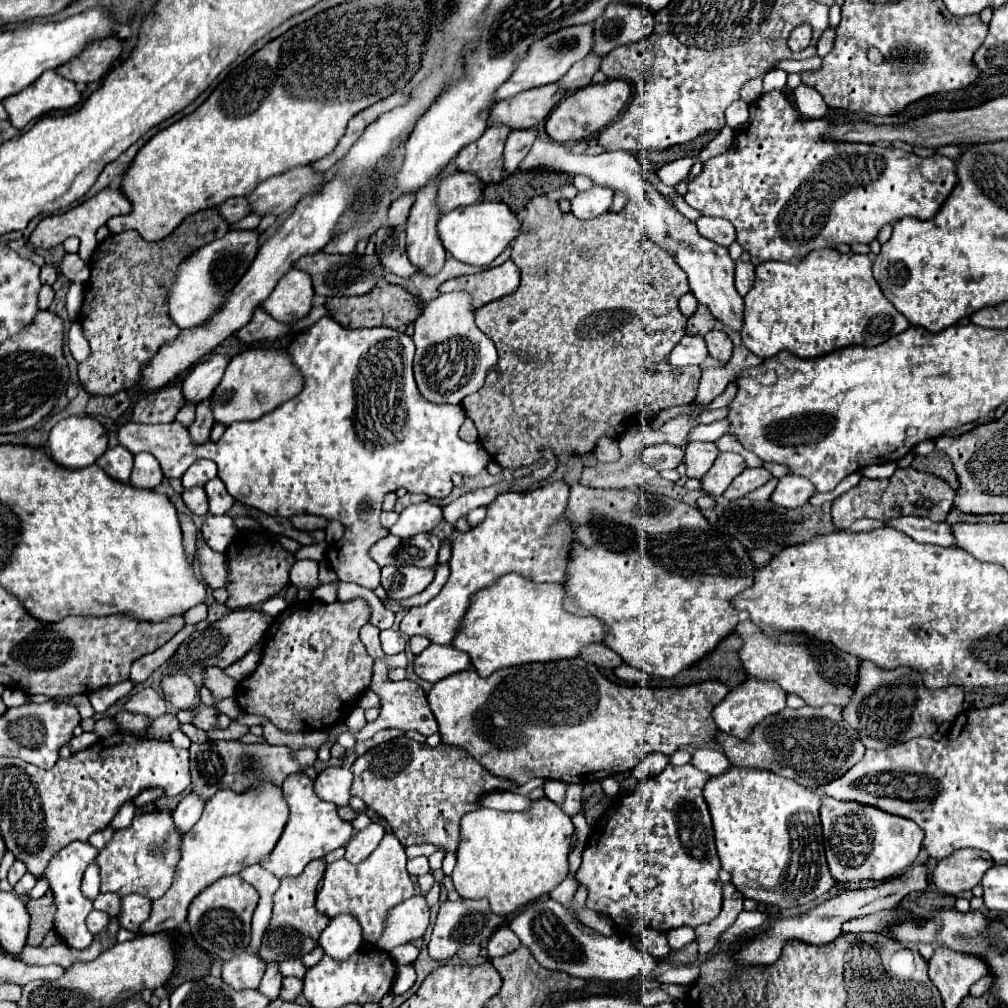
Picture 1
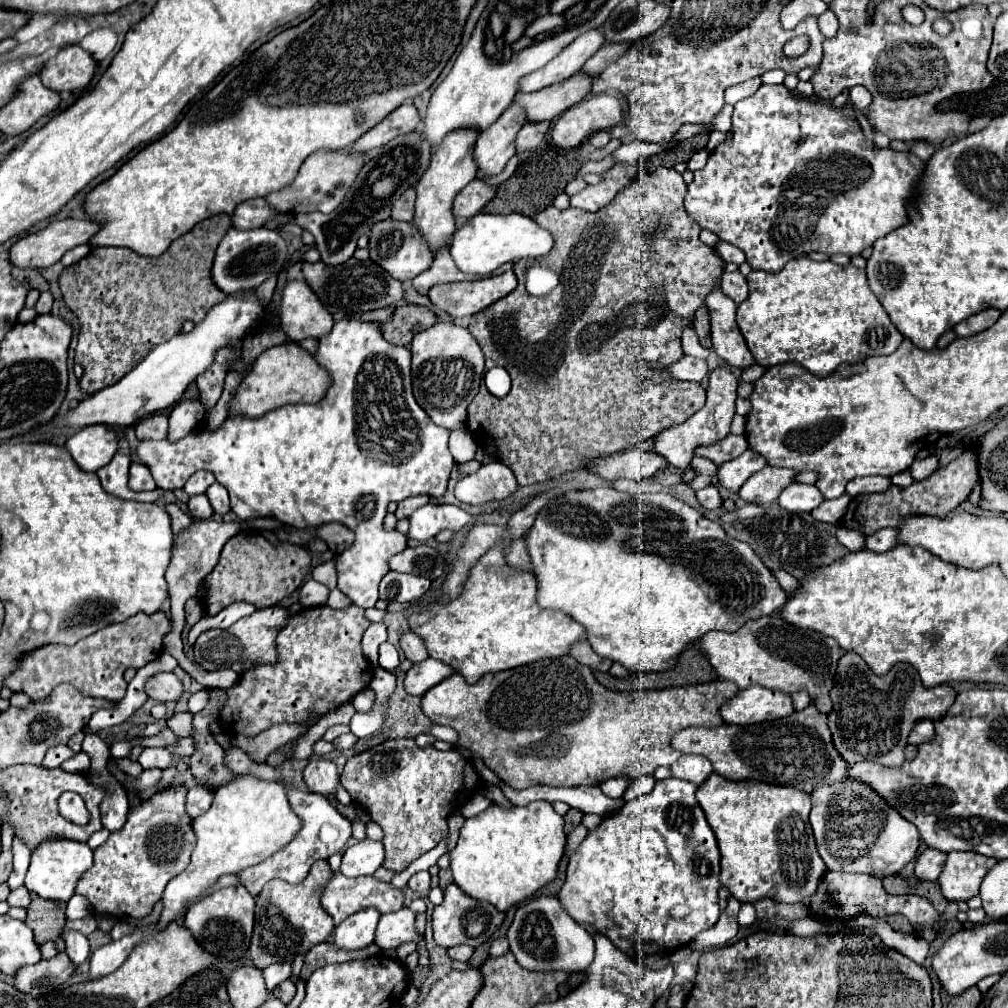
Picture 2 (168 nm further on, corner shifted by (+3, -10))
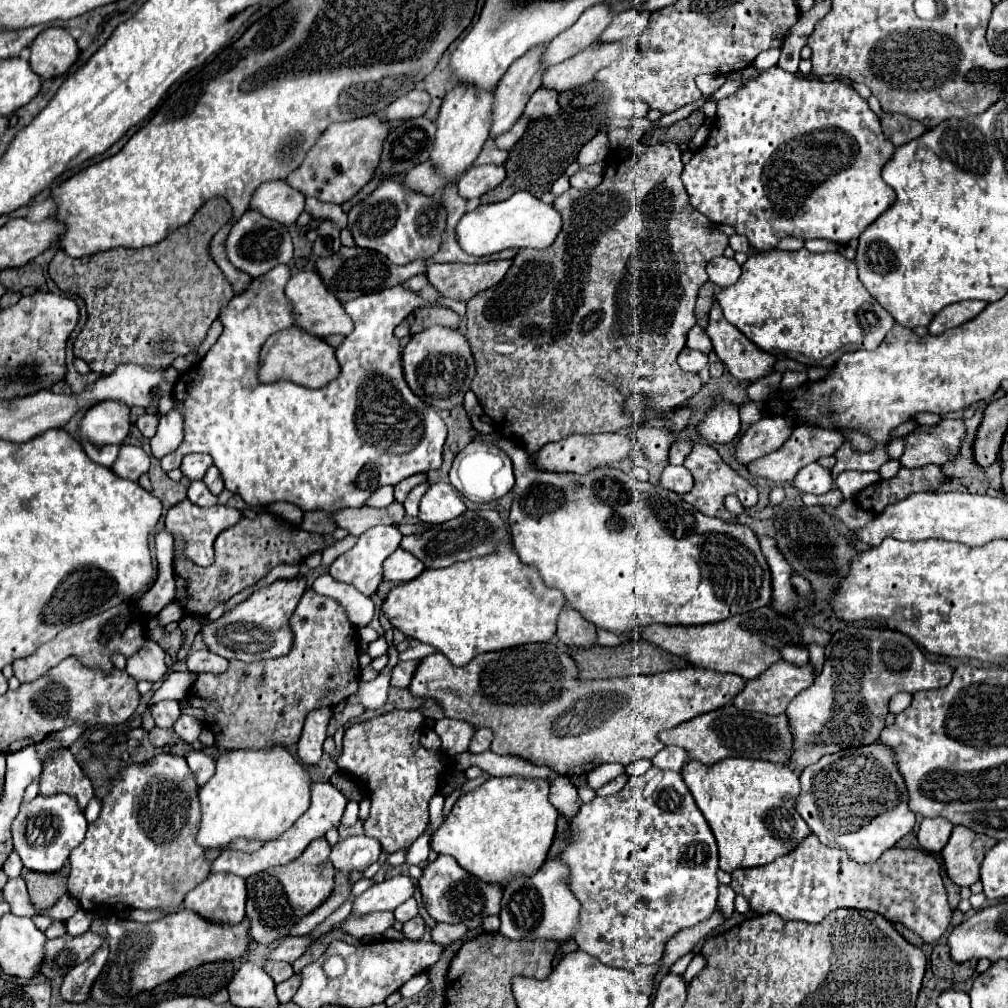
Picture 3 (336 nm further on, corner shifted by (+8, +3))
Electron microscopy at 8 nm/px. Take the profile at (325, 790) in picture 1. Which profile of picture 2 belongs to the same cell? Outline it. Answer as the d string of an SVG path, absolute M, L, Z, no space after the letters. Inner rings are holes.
M311 759L303 771L305 783L309 791L321 793L325 797L335 795L337 783L339 783L339 773L333 761L329 759Z

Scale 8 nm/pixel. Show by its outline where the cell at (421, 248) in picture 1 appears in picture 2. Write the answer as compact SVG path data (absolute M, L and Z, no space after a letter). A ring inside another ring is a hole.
M457 129L445 135L441 145L431 157L429 169L417 183L417 205L415 205L415 225L419 227L423 239L429 243L431 251L439 251L455 231L453 199L457 191L469 185L477 177L477 163L473 159L473 147L477 141L477 129Z

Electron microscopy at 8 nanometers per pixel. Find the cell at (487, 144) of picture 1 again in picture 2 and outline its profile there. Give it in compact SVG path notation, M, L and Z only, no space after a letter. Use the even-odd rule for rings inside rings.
M511 103L493 125L479 133L475 145L479 175L499 175L503 171L505 163L515 155L515 137L525 123L525 109Z

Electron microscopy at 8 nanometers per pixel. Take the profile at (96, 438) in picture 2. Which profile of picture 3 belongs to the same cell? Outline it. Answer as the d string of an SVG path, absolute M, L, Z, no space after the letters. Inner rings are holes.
M102 402L92 406L80 420L80 436L94 444L122 444L130 430L130 410L120 402Z

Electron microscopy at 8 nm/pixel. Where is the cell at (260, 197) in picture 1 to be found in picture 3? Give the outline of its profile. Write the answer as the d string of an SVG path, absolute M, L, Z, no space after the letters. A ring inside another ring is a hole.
M364 116L328 126L328 130L316 140L312 150L308 150L302 166L296 168L286 178L288 186L320 202L332 202L332 204L348 202L372 178L386 136L388 136L388 122L382 122L378 116Z

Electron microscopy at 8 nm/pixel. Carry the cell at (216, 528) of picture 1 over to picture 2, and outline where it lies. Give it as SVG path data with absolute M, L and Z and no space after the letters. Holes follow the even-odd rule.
M259 517L259 519L253 519L253 521L217 521L217 519L201 521L201 519L191 519L191 525L181 535L175 535L173 555L171 555L171 563L167 567L167 585L169 585L169 597L171 597L171 625L173 625L171 629L185 625L185 611L183 611L185 601L197 595L199 583L217 565L223 545L243 529L285 529L285 525L277 519L267 519L267 517Z

